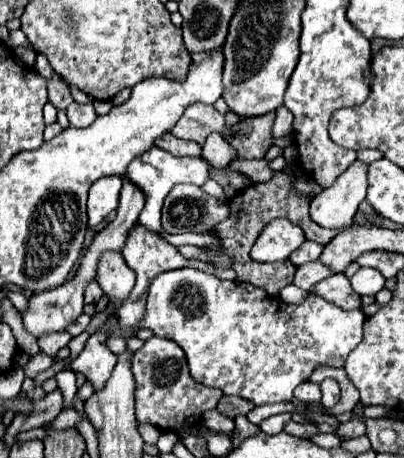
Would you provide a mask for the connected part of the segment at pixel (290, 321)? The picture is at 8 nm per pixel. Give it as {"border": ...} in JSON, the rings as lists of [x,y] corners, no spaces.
{"border":[[[183,267],[177,271],[165,271],[149,285],[149,297],[145,317],[139,329],[151,329],[157,337],[173,339],[187,355],[193,379],[203,385],[217,387],[225,395],[237,395],[255,405],[291,401],[293,389],[307,381],[317,365],[343,367],[345,357],[363,339],[365,315],[361,309],[343,311],[341,307],[311,293],[301,305],[287,305],[279,297],[267,297],[267,293],[251,283],[223,281],[205,271]]]}

